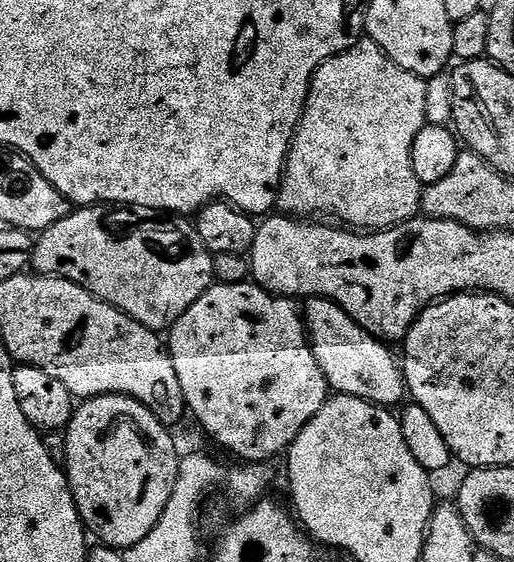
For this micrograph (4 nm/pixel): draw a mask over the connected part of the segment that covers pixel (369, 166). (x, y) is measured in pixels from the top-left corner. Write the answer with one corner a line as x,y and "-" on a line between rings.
369,38
359,40
352,48
345,50
341,54
337,54
333,58
329,58
315,72
314,78
311,79
311,89
307,95
307,105
303,108
303,117
299,119
299,129
295,132
295,137
291,143
291,148
287,152
287,167
283,173
283,183
279,185
279,198
277,201
278,207
282,209
286,215
296,218
331,218
327,216
336,216
336,221
342,222
348,229
351,230
386,230
389,228
398,228
399,225
407,223
409,220
414,220
420,215
421,205
423,202
423,194
425,186
417,178
415,173
415,139
417,134
421,134
424,124
427,123
427,115
425,114
425,98
427,97
427,81
421,79
417,74
409,74
409,70
401,70
401,66
397,66
397,62
393,62
383,53
381,46
377,46
377,42
373,42

